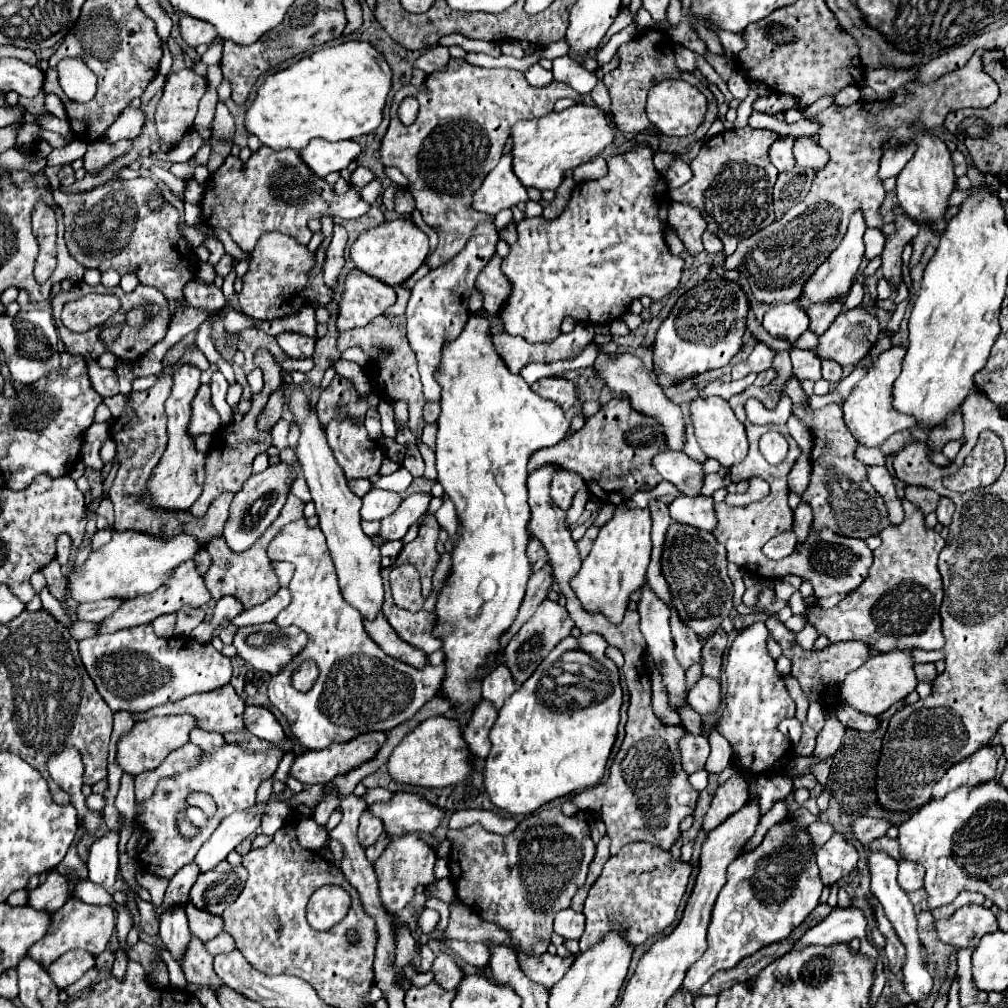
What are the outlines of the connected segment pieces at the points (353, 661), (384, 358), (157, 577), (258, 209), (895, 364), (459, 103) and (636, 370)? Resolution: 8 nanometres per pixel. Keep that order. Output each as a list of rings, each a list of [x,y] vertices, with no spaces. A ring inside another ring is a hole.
[[[306,521],[288,523],[268,545],[268,557],[272,561],[290,561],[296,565],[294,577],[288,585],[292,601],[288,607],[284,607],[276,615],[274,623],[278,627],[296,625],[302,631],[306,631],[310,637],[310,645],[288,665],[288,669],[274,675],[268,685],[268,697],[270,697],[272,705],[276,705],[286,715],[286,719],[292,725],[292,735],[298,739],[300,745],[304,745],[308,749],[326,749],[326,745],[346,743],[362,733],[390,731],[394,727],[398,727],[400,723],[404,723],[406,719],[414,717],[414,713],[418,713],[418,709],[424,703],[428,703],[432,697],[436,697],[440,693],[440,687],[446,677],[444,665],[438,665],[438,667],[428,665],[426,669],[414,669],[394,657],[388,657],[368,637],[362,615],[352,605],[346,605],[346,601],[342,599],[334,563],[330,559],[328,547],[326,547],[324,533],[320,531],[318,525],[310,527],[310,525],[306,525]],[[302,661],[314,661],[320,671],[312,689],[306,693],[300,693],[290,685],[290,677],[294,675],[294,669],[298,669],[298,665],[302,665]]]
[[[380,315],[374,321],[370,321],[366,327],[360,329],[350,329],[338,335],[338,351],[344,351],[348,347],[360,347],[366,355],[368,361],[374,363],[374,381],[378,383],[378,393],[388,399],[388,401],[400,401],[404,399],[408,403],[408,411],[410,411],[410,429],[416,435],[418,440],[417,445],[424,463],[426,463],[426,471],[424,477],[426,479],[436,479],[437,471],[435,467],[436,456],[433,451],[426,444],[422,443],[422,427],[426,425],[424,417],[422,417],[422,407],[424,407],[424,395],[422,395],[422,383],[420,383],[420,373],[418,373],[418,361],[414,351],[408,345],[406,339],[406,321],[404,315],[396,315],[396,317],[388,317],[388,315]]]
[[[112,531],[112,541],[106,543],[100,551],[90,553],[82,567],[72,567],[68,573],[68,589],[72,599],[80,603],[100,601],[108,597],[132,599],[144,593],[156,591],[174,569],[202,549],[202,543],[194,535],[172,535],[172,537],[156,537],[138,531]]]
[[[260,147],[246,163],[242,163],[240,157],[228,155],[222,167],[212,173],[200,199],[202,223],[226,229],[240,249],[254,249],[262,233],[270,231],[284,233],[296,239],[300,245],[308,245],[310,219],[356,219],[362,217],[368,209],[370,205],[360,199],[356,189],[350,189],[346,195],[338,195],[326,179],[314,175],[314,171],[310,171],[310,167],[302,161],[300,151],[274,151],[270,147]],[[296,189],[306,189],[300,199]]]
[[[892,347],[884,351],[878,357],[878,361],[870,367],[868,375],[856,383],[856,387],[852,389],[852,395],[842,403],[844,423],[852,431],[852,435],[858,439],[858,443],[864,447],[880,447],[890,435],[916,425],[914,417],[906,413],[896,413],[896,409],[892,407],[892,387],[900,375],[904,355],[906,355],[904,347]]]
[[[450,59],[444,71],[430,73],[420,87],[406,85],[394,95],[394,101],[390,107],[392,119],[390,119],[390,127],[380,145],[380,157],[386,167],[398,167],[402,175],[408,179],[410,183],[408,191],[412,193],[416,201],[416,209],[422,213],[422,219],[430,227],[440,227],[438,249],[428,257],[430,269],[442,267],[446,261],[454,259],[466,247],[466,241],[470,239],[470,233],[474,231],[474,225],[478,225],[478,221],[494,221],[494,217],[486,217],[486,213],[478,213],[470,209],[470,201],[474,195],[472,189],[480,189],[486,175],[496,167],[506,147],[506,141],[510,137],[512,125],[522,119],[544,117],[546,113],[552,111],[554,103],[562,97],[572,97],[574,101],[580,101],[580,93],[576,93],[564,83],[552,81],[548,87],[536,89],[526,81],[524,73],[520,71],[482,69],[482,67],[474,67],[466,63],[464,59]],[[404,97],[414,97],[420,103],[418,117],[412,125],[404,125],[398,117],[398,107]]]
[[[598,353],[598,361],[594,361],[592,369],[596,371],[596,375],[604,381],[604,385],[608,385],[612,391],[616,393],[622,393],[626,395],[634,409],[644,413],[644,415],[650,415],[654,419],[658,419],[662,425],[664,425],[664,433],[666,433],[666,441],[668,441],[668,447],[672,451],[682,451],[682,445],[684,445],[684,421],[682,421],[682,411],[676,403],[672,403],[664,391],[652,383],[652,379],[648,377],[648,371],[644,367],[644,363],[632,355],[632,353],[620,353],[620,355],[608,355],[608,353]]]

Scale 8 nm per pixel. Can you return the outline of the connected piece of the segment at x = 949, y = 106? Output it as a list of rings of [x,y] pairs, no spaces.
[[[978,49],[974,57],[960,69],[944,73],[938,81],[924,85],[920,81],[908,81],[904,87],[908,91],[906,101],[896,105],[888,101],[856,101],[848,107],[838,107],[832,103],[822,113],[810,119],[820,125],[818,141],[830,153],[830,161],[824,169],[814,175],[812,187],[804,201],[796,203],[784,213],[782,219],[774,221],[766,229],[746,237],[738,243],[734,255],[726,257],[724,265],[716,265],[716,275],[722,277],[724,269],[736,269],[746,275],[754,297],[760,303],[792,303],[798,301],[806,277],[830,257],[830,253],[840,245],[846,235],[848,217],[854,209],[862,209],[868,227],[882,227],[884,221],[878,215],[878,207],[886,197],[882,181],[876,177],[880,157],[890,147],[900,147],[910,143],[908,125],[920,123],[926,129],[934,129],[944,123],[946,115],[964,107],[988,107],[998,99],[998,85],[982,71],[982,53]]]

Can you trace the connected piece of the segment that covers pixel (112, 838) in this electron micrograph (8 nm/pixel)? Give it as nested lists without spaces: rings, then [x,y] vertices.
[[[108,831],[102,839],[98,839],[90,847],[90,857],[88,857],[88,879],[104,889],[110,889],[118,875],[118,833]]]

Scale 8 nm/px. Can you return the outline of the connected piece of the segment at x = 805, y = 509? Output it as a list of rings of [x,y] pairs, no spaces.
[[[801,501],[794,511],[794,532],[797,537],[797,543],[794,552],[798,552],[798,549],[806,540],[812,521],[813,514],[811,507],[808,503]]]

